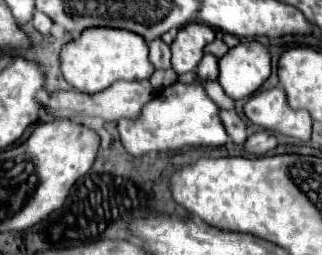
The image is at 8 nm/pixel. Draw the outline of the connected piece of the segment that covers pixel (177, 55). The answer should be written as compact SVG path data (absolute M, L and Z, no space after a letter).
M188 23L184 29L178 31L176 39L172 41L172 69L182 75L194 71L200 57L204 55L204 45L212 43L216 31L204 23Z

